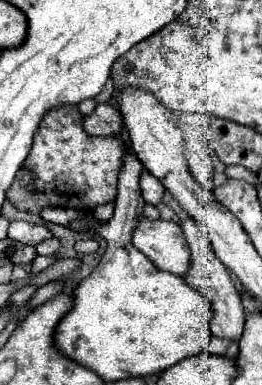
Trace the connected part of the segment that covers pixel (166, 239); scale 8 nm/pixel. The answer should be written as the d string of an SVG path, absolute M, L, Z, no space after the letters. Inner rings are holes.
M142 218L132 242L156 268L184 276L190 270L190 248L180 224Z

